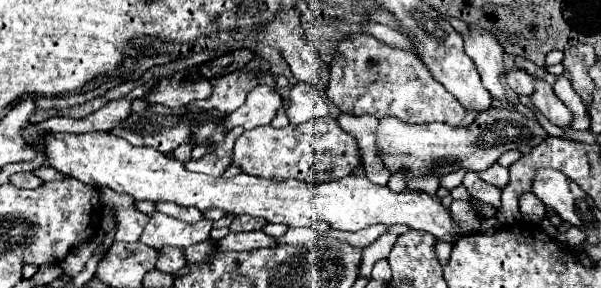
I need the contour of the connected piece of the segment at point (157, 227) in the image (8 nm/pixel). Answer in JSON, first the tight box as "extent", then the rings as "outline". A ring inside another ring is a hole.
{"extent":[140,213,212,247],"outline":[[[154,213],[144,227],[144,233],[140,237],[142,243],[150,247],[164,247],[164,245],[176,245],[176,247],[190,247],[194,243],[202,243],[210,237],[212,221],[202,219],[202,223],[184,223],[174,217]]]}

